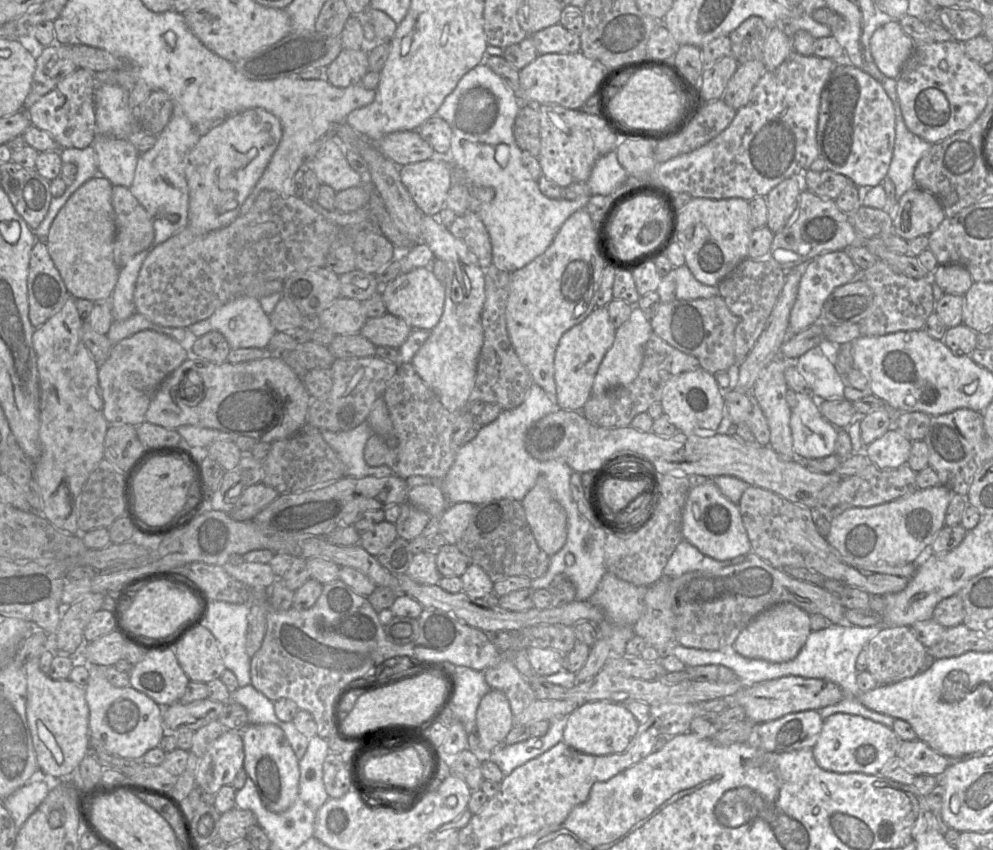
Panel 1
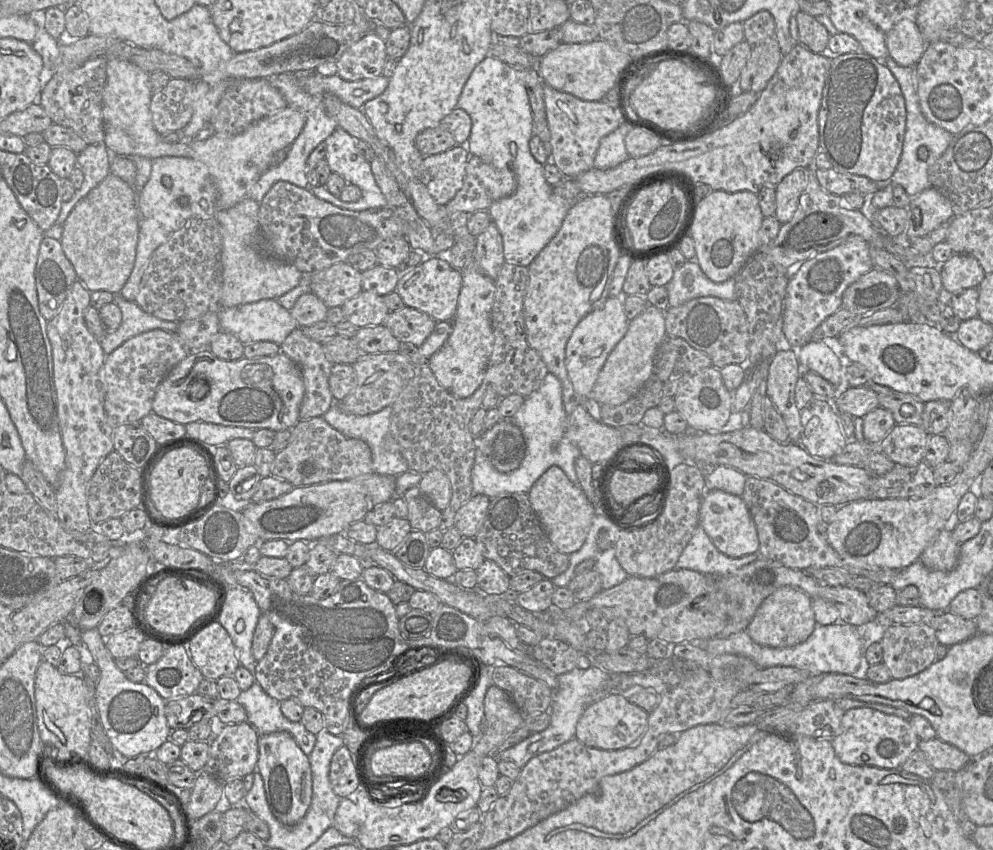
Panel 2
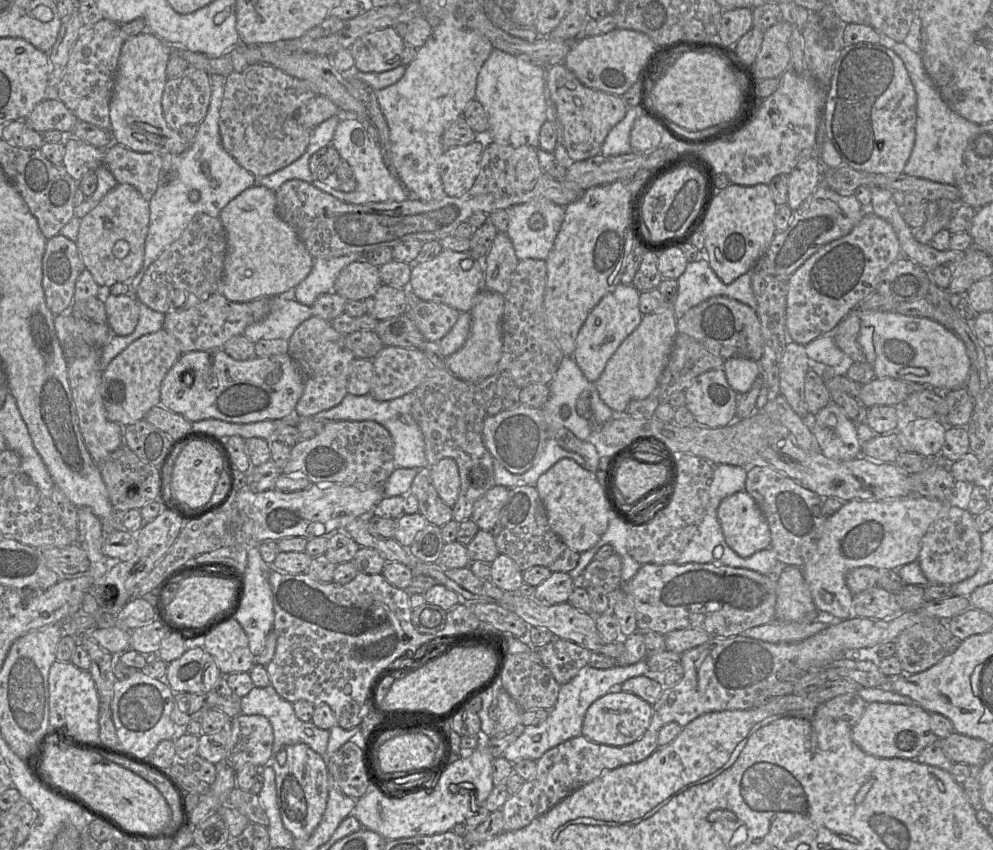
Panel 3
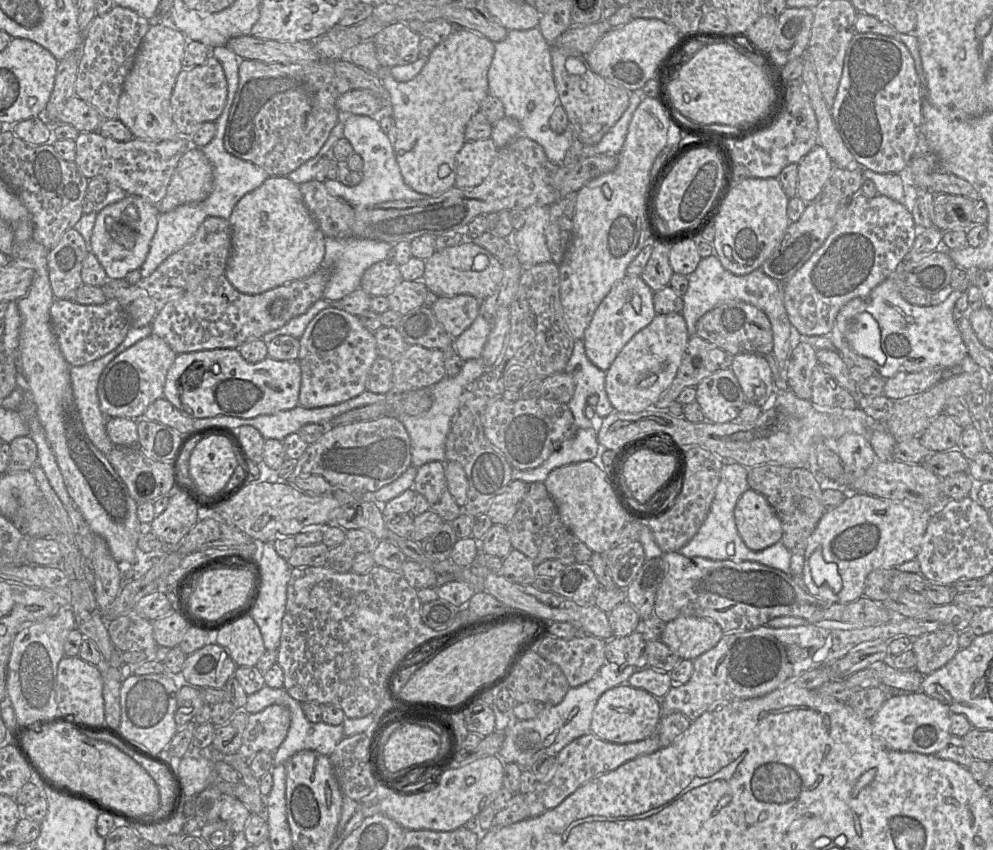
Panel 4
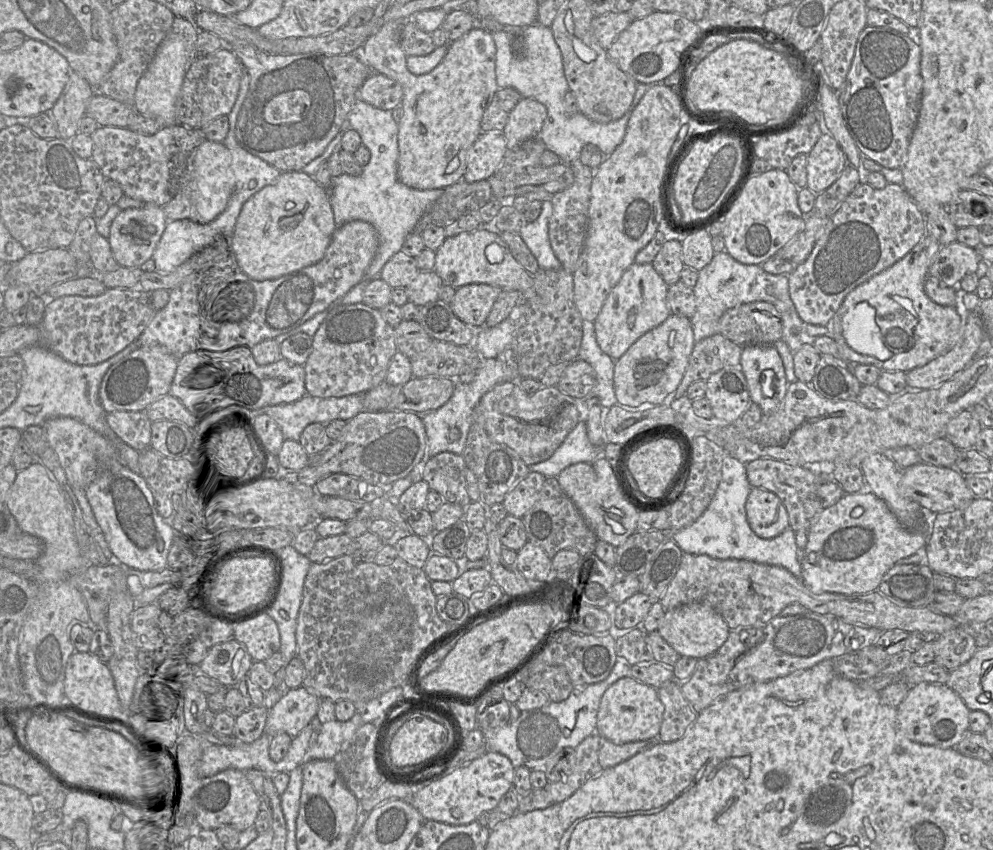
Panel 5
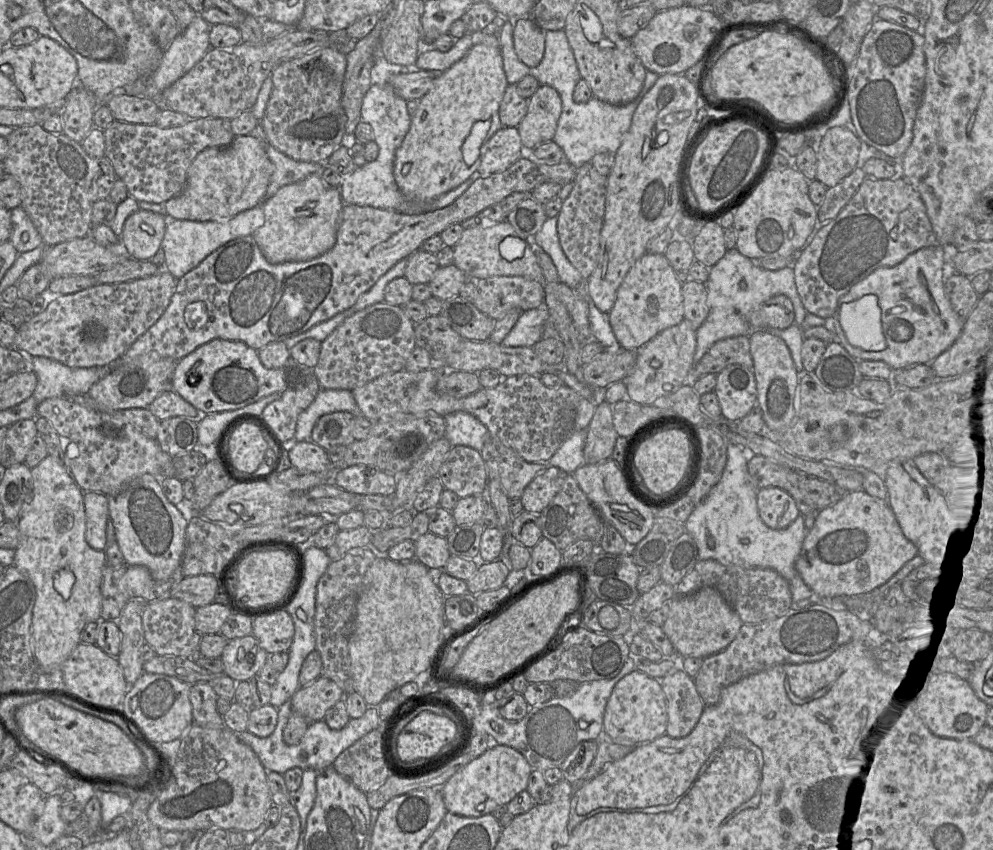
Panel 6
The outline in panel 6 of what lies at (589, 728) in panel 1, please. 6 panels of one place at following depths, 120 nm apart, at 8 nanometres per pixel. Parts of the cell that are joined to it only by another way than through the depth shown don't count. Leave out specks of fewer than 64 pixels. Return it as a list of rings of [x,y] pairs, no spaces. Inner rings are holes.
[[[635,670],[614,687],[606,704],[603,736],[614,742],[643,744],[666,734],[667,700],[660,680]]]

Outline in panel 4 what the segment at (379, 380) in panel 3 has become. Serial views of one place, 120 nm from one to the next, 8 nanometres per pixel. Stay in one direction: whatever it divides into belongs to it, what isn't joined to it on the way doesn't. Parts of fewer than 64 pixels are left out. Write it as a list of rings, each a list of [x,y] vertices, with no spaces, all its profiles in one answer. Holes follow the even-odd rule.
[[[410,345],[399,359],[393,361],[392,392],[429,388],[446,377],[443,350]]]

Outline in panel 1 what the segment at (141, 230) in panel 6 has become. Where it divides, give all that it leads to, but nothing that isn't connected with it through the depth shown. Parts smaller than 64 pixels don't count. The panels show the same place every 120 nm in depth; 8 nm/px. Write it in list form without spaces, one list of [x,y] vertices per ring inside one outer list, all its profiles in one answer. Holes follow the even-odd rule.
[[[97,175],[94,178],[91,178],[88,181],[86,181],[69,197],[67,202],[60,209],[57,216],[53,220],[49,229],[48,235],[45,237],[45,239],[38,240],[38,241],[45,242],[49,255],[55,267],[59,271],[60,276],[67,288],[67,291],[69,292],[71,296],[77,299],[87,299],[95,303],[100,301],[109,301],[118,280],[120,268],[118,268],[116,264],[114,263],[114,257],[113,257],[114,240],[116,235],[116,225],[115,225],[114,209],[112,206],[112,188],[113,188],[113,185],[111,184],[111,182],[102,175]]]

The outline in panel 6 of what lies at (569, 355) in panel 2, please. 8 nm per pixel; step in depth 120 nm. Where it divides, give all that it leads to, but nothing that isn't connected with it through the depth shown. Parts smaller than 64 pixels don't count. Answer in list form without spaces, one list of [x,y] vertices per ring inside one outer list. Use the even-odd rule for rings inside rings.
[[[644,253],[629,269],[608,312],[609,323],[620,347],[637,350],[663,330],[684,320],[682,282],[664,254]]]

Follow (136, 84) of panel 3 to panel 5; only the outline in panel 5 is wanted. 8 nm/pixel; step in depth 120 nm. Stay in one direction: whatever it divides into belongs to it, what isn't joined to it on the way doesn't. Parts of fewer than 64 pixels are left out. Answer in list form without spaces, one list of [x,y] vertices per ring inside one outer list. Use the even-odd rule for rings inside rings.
[[[175,17],[171,30],[159,45],[153,59],[139,79],[133,107],[143,116],[154,119],[160,128],[175,124],[175,102],[183,79],[193,61],[198,58],[196,40],[199,29],[192,20]]]

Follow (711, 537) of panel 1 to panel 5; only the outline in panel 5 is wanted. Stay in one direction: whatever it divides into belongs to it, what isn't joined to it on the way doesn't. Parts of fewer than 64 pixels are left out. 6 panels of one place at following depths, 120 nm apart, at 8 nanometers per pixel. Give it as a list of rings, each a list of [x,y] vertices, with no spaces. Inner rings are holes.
[[[752,488],[745,509],[750,528],[760,538],[775,538],[789,528],[784,504],[776,494],[768,490]]]

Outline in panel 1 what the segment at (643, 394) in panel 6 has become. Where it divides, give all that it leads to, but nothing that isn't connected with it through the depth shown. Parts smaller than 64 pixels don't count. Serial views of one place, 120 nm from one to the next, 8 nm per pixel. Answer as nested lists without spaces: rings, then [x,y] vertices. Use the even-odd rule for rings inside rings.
[[[637,305],[633,306],[628,320],[616,328],[613,344],[606,352],[595,375],[592,395],[604,394],[611,389],[628,385],[635,380],[642,364],[645,344],[652,333],[650,320],[646,318]]]

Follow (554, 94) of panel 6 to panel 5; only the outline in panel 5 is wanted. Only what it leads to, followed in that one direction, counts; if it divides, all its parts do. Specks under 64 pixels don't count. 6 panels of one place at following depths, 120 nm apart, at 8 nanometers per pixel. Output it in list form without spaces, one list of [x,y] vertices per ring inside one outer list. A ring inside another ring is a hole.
[[[522,98],[509,112],[503,129],[508,150],[538,137],[546,116],[547,109],[542,103],[533,98]]]

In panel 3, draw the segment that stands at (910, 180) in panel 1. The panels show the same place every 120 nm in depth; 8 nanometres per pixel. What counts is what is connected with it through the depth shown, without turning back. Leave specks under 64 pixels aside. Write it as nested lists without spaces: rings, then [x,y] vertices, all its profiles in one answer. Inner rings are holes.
[[[882,36],[881,44],[896,52],[903,60],[917,95],[916,137],[912,153],[903,173],[930,181],[953,184],[960,175],[964,151],[976,130],[976,124],[954,112],[943,100],[939,89],[927,74],[919,52],[904,41]]]

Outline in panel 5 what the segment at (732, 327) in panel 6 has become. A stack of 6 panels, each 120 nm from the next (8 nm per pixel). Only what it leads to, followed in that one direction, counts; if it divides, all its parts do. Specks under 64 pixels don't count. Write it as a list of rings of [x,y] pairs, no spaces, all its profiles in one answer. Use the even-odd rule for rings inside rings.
[[[726,251],[715,253],[709,264],[698,271],[698,278],[692,288],[696,298],[696,311],[690,318],[695,342],[718,333],[718,321],[725,311],[737,305],[765,301],[773,304],[782,322],[781,339],[774,346],[786,366],[787,380],[797,380],[794,373],[793,354],[802,345],[801,332],[804,322],[799,317],[789,294],[788,275],[770,274],[758,264],[743,264]]]

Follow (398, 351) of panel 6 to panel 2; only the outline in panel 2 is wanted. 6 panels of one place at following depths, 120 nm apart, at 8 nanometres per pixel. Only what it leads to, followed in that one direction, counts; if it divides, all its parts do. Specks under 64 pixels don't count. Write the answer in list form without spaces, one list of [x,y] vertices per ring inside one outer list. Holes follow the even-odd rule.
[[[297,327],[282,343],[280,353],[285,354],[293,360],[302,373],[305,384],[305,395],[300,406],[300,420],[323,417],[335,403],[329,388],[329,376],[335,364],[326,356],[322,343],[313,341],[304,334],[302,328]]]

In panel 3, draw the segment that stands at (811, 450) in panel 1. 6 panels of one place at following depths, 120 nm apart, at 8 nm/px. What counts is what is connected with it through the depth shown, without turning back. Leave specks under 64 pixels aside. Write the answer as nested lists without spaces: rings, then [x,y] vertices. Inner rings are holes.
[[[833,401],[815,414],[813,427],[809,430],[824,456],[839,461],[861,456],[862,442],[855,422]]]

